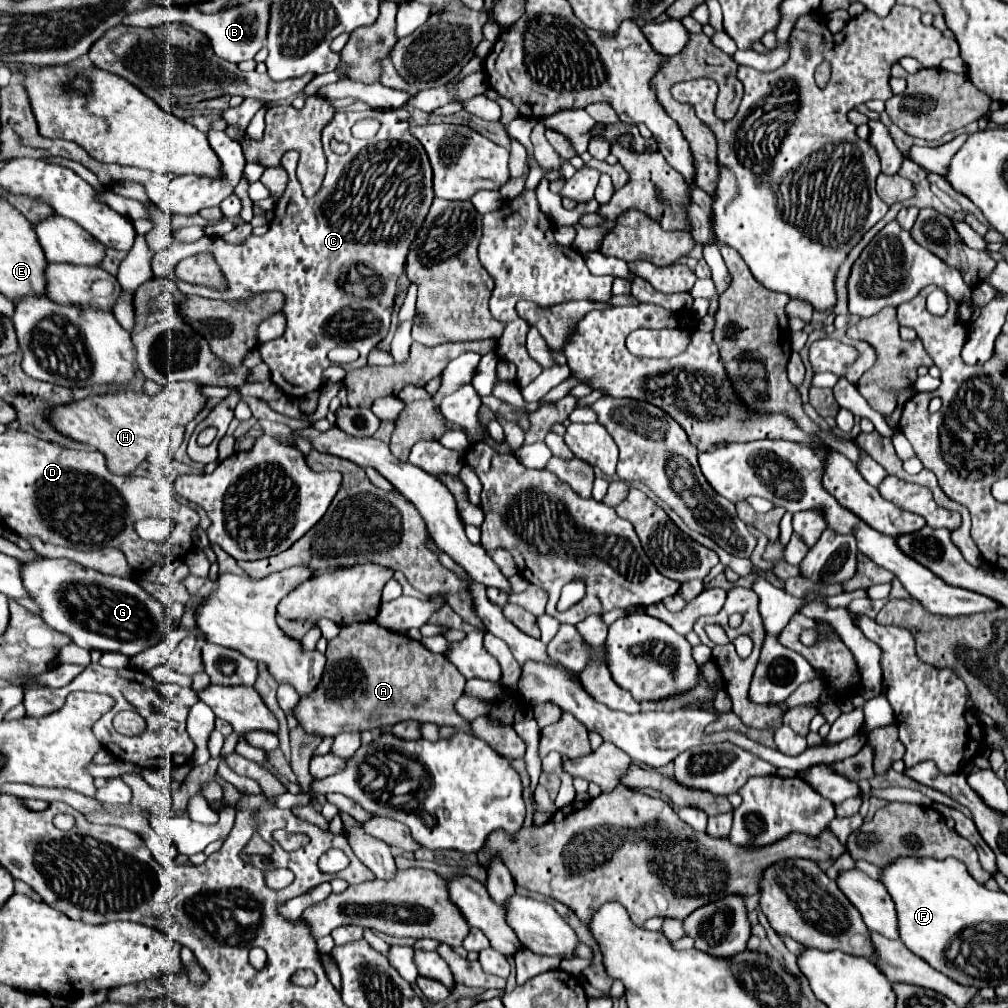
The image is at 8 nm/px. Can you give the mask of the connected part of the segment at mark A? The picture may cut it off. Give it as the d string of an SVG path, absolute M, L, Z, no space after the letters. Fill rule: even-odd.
M361 621L343 625L341 633L327 643L327 663L321 683L309 695L303 695L293 709L293 717L307 733L321 737L333 737L341 731L375 731L385 725L395 725L399 721L419 721L435 723L439 727L455 727L457 731L471 735L471 723L455 711L455 701L463 695L465 677L457 667L443 655L425 649L419 641L389 631L375 621Z

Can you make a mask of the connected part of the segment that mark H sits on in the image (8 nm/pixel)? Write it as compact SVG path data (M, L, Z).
M173 381L163 385L157 395L127 389L57 405L47 411L47 421L61 435L101 451L107 459L107 467L113 473L129 475L141 461L145 461L145 457L161 443L161 439L169 435L171 427L187 425L199 415L199 411L205 409L205 405L207 397L201 393L199 381Z

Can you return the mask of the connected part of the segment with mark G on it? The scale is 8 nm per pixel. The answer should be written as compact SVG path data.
M49 557L21 561L19 571L23 587L41 609L41 619L53 629L67 633L83 649L117 651L133 657L161 643L169 633L165 605L143 591L133 579L103 575L69 559Z

